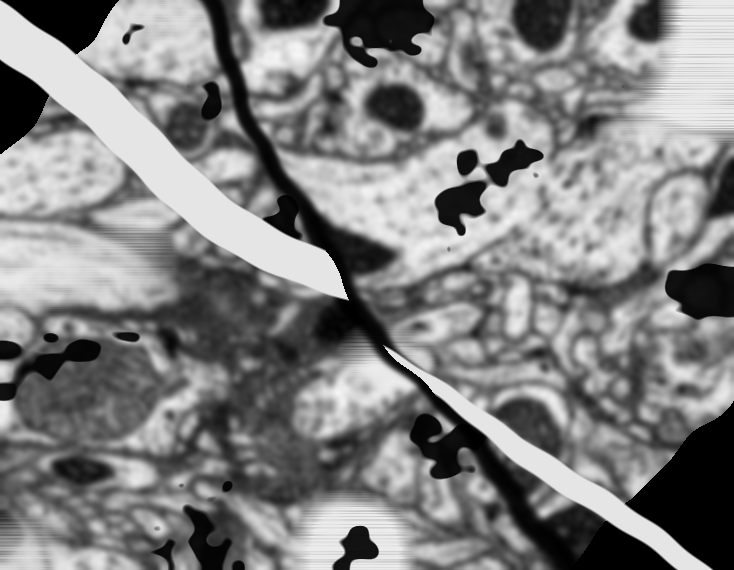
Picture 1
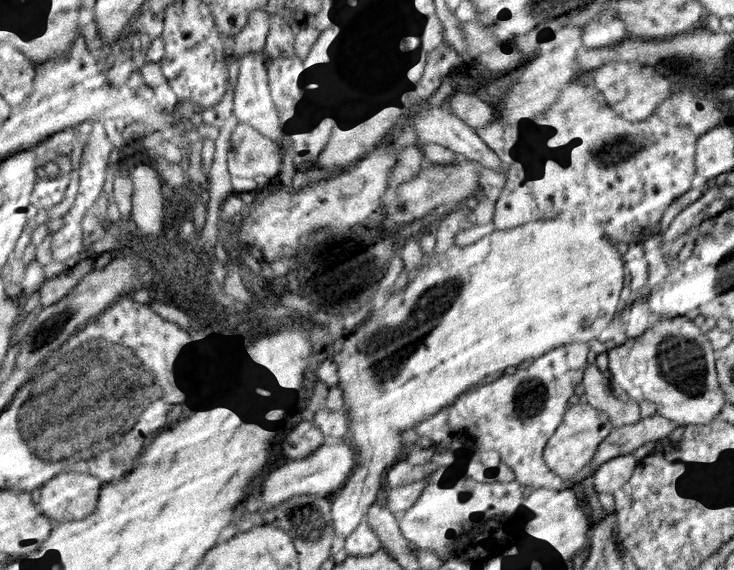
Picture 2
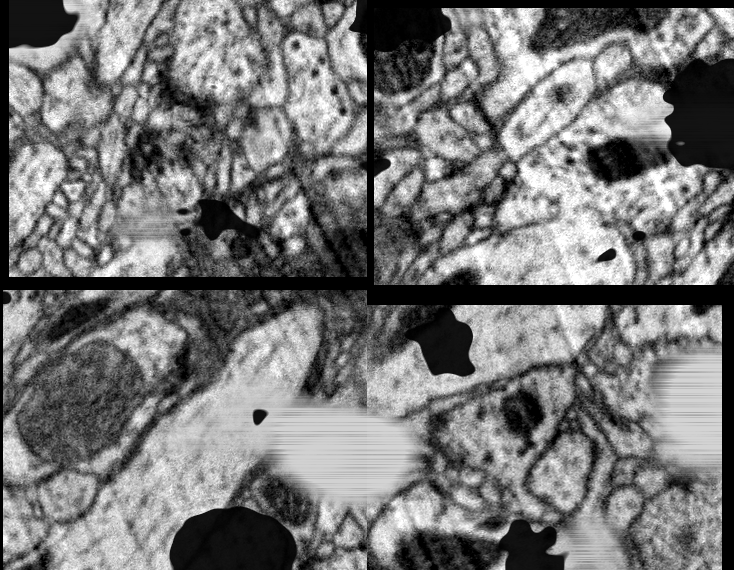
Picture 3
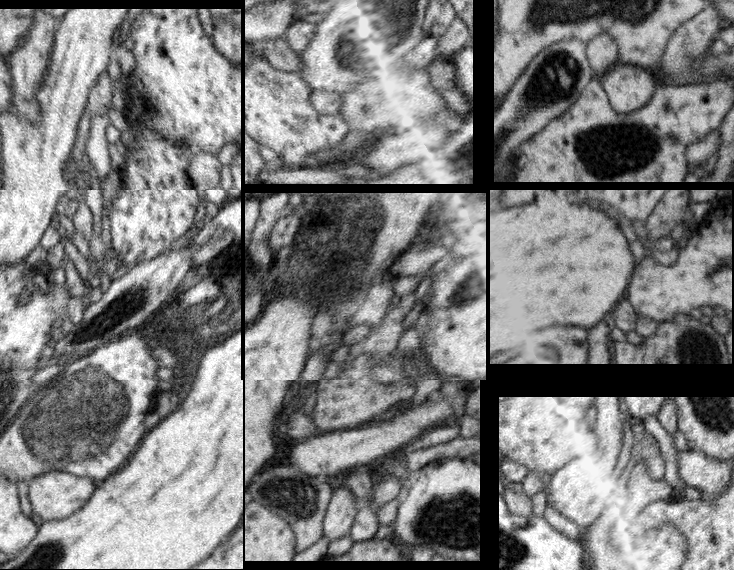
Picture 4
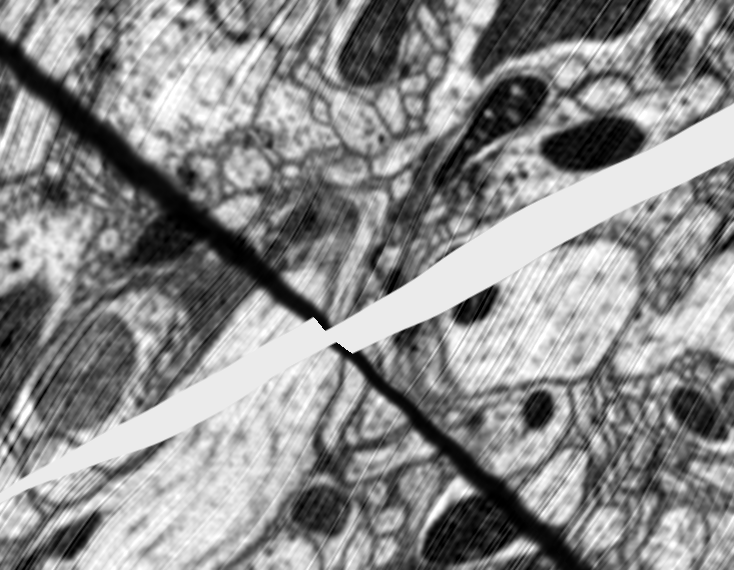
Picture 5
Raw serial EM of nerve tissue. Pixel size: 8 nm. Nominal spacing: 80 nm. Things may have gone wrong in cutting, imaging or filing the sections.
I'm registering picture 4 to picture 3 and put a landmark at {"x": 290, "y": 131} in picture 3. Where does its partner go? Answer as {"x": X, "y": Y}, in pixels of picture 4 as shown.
{"x": 262, "y": 148}

